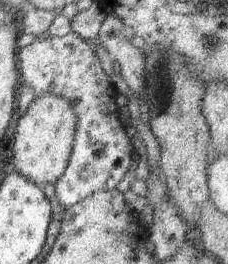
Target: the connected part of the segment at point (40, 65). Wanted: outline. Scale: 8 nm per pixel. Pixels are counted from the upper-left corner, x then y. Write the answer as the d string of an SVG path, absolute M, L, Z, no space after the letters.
M74 32L65 35L65 37L46 35L38 37L31 45L27 45L23 49L18 48L16 59L20 89L29 87L34 92L34 99L45 95L45 93L63 95L67 101L71 101L73 113L75 113L75 119L77 119L67 168L63 176L54 185L57 203L69 208L80 203L93 193L115 190L117 185L126 177L126 174L129 173L136 154L134 146L130 143L132 130L129 125L123 125L119 120L121 107L117 104L117 97L119 97L120 93L101 67L96 52L91 49L91 45Z

